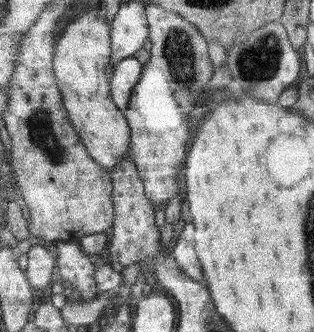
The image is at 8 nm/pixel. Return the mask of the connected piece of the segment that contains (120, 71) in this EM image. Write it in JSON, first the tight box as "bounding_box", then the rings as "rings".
{"bounding_box":[112,57,144,112],"rings":[[[129,57],[120,60],[113,68],[112,95],[116,105],[123,112],[129,108],[129,103],[132,102],[133,91],[144,74],[144,65],[135,57]]]}

